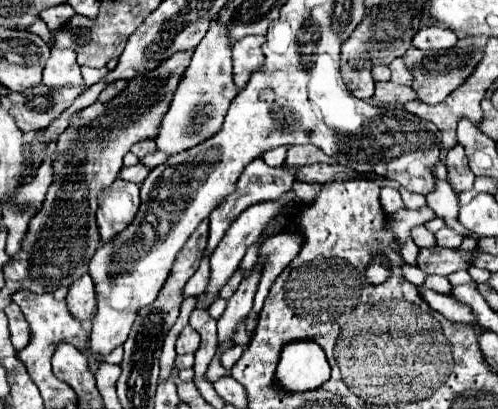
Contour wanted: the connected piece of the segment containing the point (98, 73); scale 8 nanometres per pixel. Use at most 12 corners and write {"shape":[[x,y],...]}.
{"shape":[[81,68],[85,84],[95,84],[109,74],[107,68]]}

